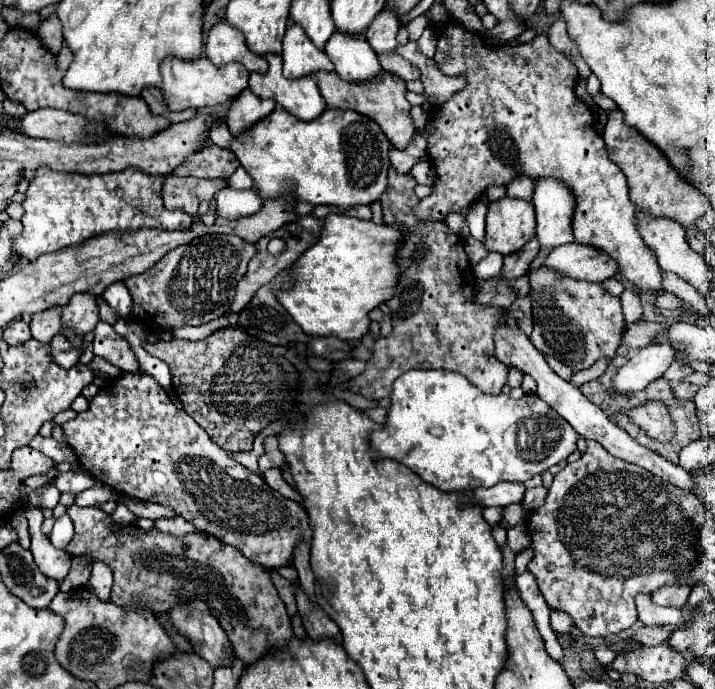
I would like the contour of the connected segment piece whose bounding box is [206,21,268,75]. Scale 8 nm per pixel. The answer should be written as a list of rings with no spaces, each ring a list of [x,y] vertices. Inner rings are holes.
[[[226,21],[214,25],[206,37],[206,57],[214,65],[226,65],[226,63],[242,63],[250,73],[266,73],[268,63],[264,57],[254,55],[244,45],[244,35],[230,27]]]

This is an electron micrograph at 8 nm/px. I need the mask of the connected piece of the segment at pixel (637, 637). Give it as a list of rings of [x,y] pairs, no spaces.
[[[640,627],[630,639],[628,643],[638,643],[638,645],[660,645],[664,641],[668,641],[672,635],[670,627]]]

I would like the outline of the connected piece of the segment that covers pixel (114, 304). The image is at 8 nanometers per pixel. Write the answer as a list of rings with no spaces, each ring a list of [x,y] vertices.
[[[114,283],[110,285],[102,297],[108,301],[108,305],[112,307],[112,311],[120,317],[120,319],[128,319],[132,315],[132,297],[126,289],[124,283]]]

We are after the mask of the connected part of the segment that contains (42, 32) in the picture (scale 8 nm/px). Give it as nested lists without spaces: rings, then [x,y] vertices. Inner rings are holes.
[[[50,15],[48,19],[44,19],[44,21],[40,23],[40,27],[38,27],[38,37],[40,37],[42,45],[44,45],[50,53],[58,55],[60,49],[62,49],[62,41],[64,41],[64,39],[62,39],[60,19],[58,19],[56,15]]]

